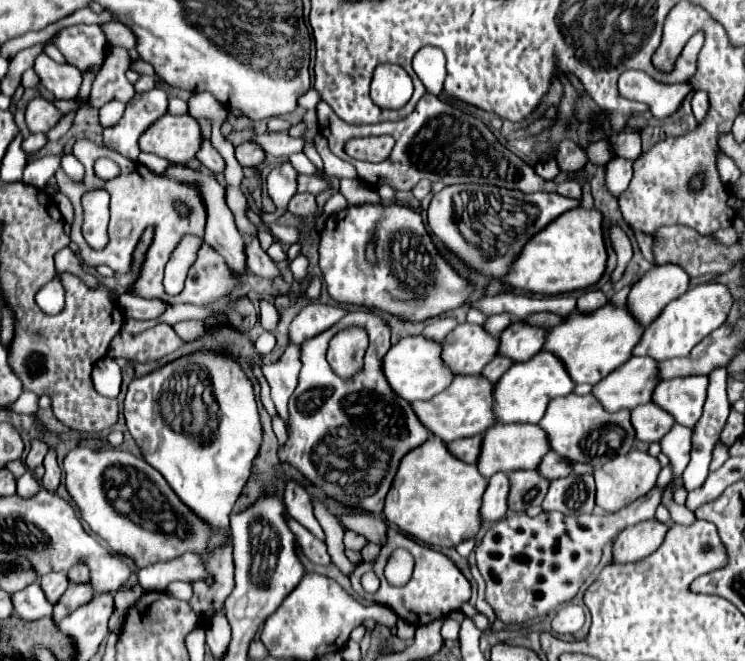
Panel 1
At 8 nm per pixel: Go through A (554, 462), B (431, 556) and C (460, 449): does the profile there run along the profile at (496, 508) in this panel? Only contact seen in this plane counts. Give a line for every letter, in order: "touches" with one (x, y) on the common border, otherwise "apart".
A: apart
B: apart
C: apart

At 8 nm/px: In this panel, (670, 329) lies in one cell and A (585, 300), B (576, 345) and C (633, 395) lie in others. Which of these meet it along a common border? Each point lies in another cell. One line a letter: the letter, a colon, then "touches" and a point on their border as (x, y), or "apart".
A: apart
B: touches (637, 342)
C: touches (646, 356)

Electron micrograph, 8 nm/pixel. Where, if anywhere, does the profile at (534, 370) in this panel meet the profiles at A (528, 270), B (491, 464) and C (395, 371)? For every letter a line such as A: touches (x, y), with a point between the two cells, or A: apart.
A: apart
B: touches (517, 423)
C: apart

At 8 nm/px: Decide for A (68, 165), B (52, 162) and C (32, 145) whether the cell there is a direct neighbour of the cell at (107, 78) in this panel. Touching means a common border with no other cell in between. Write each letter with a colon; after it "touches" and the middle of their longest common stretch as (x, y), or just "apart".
A: apart
B: apart
C: apart

